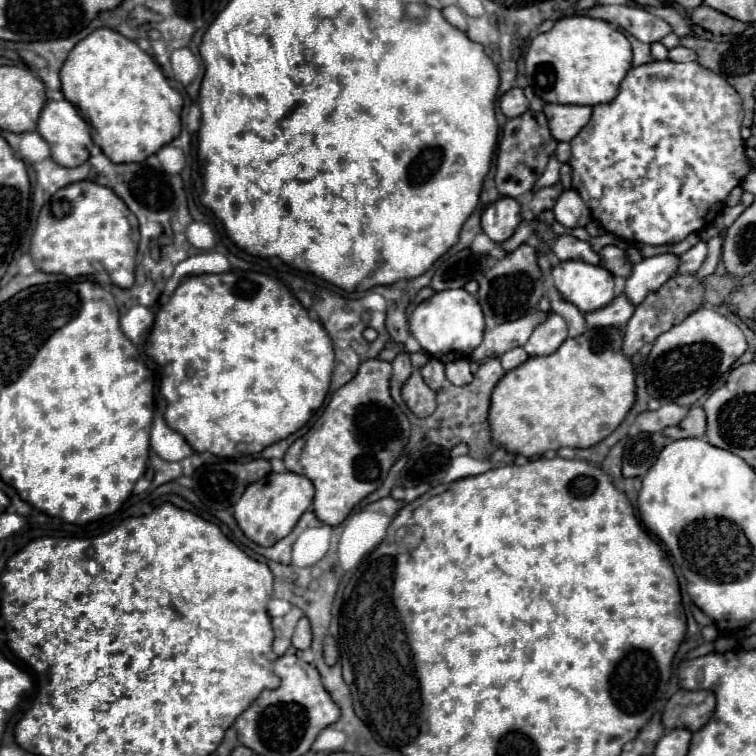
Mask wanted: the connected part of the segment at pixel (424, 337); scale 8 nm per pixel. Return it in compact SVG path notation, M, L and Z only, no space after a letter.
M464 289L438 291L430 299L416 305L410 315L410 331L428 355L440 359L442 363L450 363L466 359L474 347L478 347L484 335L484 313L480 303Z

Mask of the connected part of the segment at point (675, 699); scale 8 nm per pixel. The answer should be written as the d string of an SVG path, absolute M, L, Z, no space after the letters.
M680 689L670 697L662 715L662 723L666 729L686 727L690 731L698 731L698 727L708 723L714 705L716 699L712 691Z

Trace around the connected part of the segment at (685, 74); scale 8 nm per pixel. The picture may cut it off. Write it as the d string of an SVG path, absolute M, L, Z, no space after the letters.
M670 59L632 67L628 71L628 75L622 79L620 93L616 95L616 99L610 103L604 103L604 105L594 105L590 123L570 141L572 157L568 163L572 165L572 185L574 185L574 189L578 189L584 203L590 207L592 217L608 233L614 233L626 241L634 241L634 243L642 243L642 245L678 243L678 241L686 239L690 233L700 233L704 227L708 227L718 217L718 213L724 209L724 201L726 201L728 193L736 185L740 185L742 179L750 173L752 165L750 165L748 157L744 155L744 141L740 137L740 127L742 127L742 99L734 91L734 87L730 87L730 83L726 83L726 79L722 79L718 73L702 67L696 61L694 63L674 63Z

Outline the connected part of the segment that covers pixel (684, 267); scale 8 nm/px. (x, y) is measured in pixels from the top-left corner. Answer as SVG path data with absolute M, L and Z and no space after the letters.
M698 241L692 249L688 249L686 253L678 257L676 273L694 273L702 265L704 259L706 259L706 243Z

